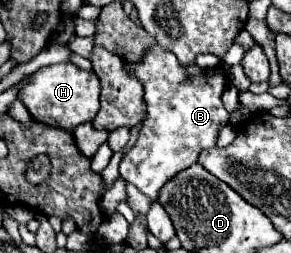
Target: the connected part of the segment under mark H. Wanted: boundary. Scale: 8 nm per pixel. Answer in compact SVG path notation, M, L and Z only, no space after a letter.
M61 62L43 66L33 76L29 76L29 82L19 88L17 98L25 104L25 108L37 122L71 132L75 126L91 122L95 118L95 114L99 112L99 92L99 78L93 72L85 72L71 62Z

